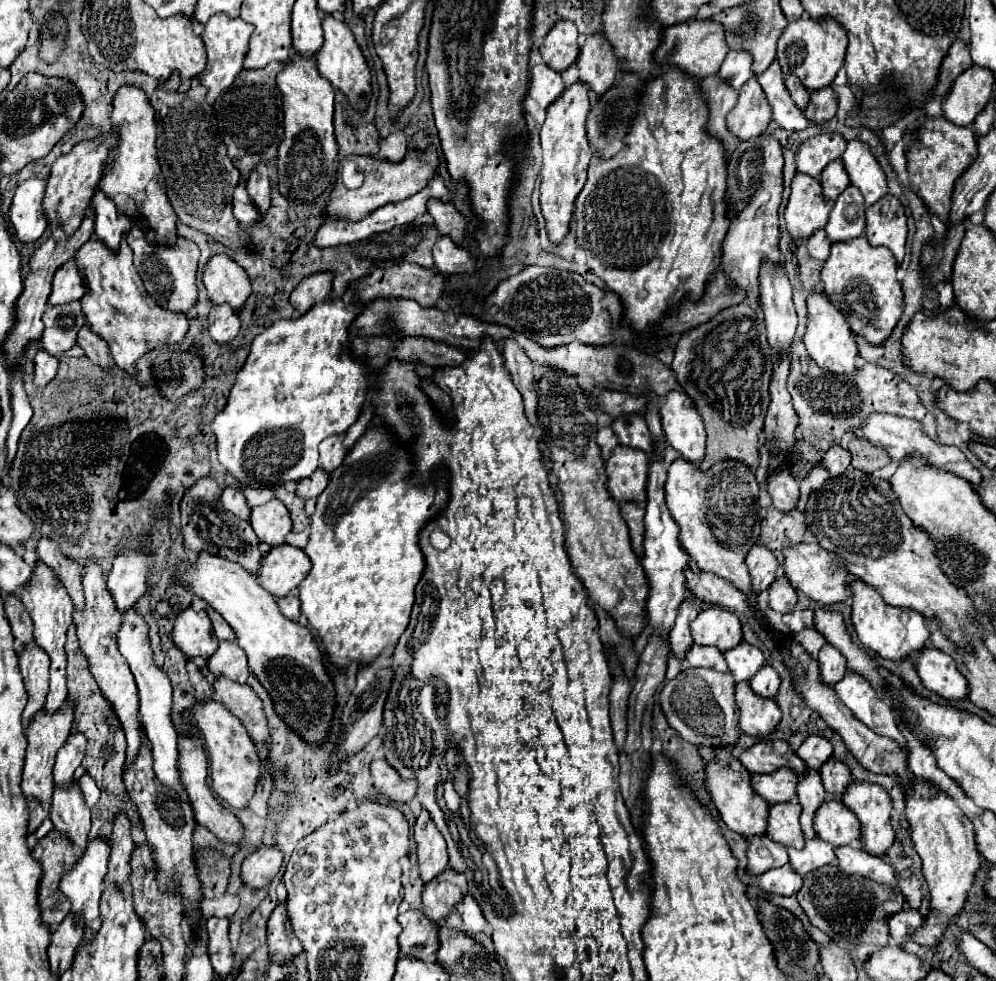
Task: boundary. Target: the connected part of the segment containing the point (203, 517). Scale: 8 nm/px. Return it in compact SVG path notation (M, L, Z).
M200 477L194 485L190 485L180 501L180 521L182 521L182 535L184 545L192 553L208 551L212 555L226 557L234 563L240 563L248 573L256 575L256 567L260 565L260 549L258 549L258 537L252 531L250 523L244 523L236 519L232 513L226 513L226 509L220 505L220 493L222 489L212 477Z

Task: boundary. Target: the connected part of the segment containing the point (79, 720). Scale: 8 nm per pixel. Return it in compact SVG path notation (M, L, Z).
M74 625L68 629L66 655L68 655L68 667L66 667L66 671L68 671L68 699L74 705L72 733L84 733L84 737L88 741L88 747L86 747L86 755L84 755L82 767L96 781L98 789L102 791L98 803L92 807L90 841L96 841L96 839L106 841L106 839L110 839L114 817L118 813L124 813L124 815L128 815L128 819L132 823L132 841L134 841L134 845L144 845L146 843L146 835L142 831L142 823L140 823L138 811L136 811L134 803L128 799L128 791L124 789L124 781L122 781L124 761L126 761L126 737L124 737L120 721L116 719L110 703L102 697L102 693L100 693L92 673L90 673L88 659L84 657L82 649L80 649Z

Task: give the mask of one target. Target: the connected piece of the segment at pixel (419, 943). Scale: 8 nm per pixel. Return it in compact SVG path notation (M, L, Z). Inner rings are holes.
M408 911L398 915L402 933L398 937L400 953L416 959L434 959L438 951L438 925L432 923L424 913Z

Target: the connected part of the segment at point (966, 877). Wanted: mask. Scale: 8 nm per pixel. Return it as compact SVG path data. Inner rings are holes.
M914 777L910 785L900 787L906 797L904 805L906 819L910 823L910 837L916 853L922 859L922 873L928 881L932 909L936 911L936 915L922 925L922 929L912 937L912 941L918 945L934 947L942 939L942 933L948 927L950 917L956 915L966 901L966 893L974 883L974 873L980 867L980 853L976 851L972 823L968 821L968 817L964 817L964 813L960 813L952 797L936 789L932 781L924 781L920 777Z

